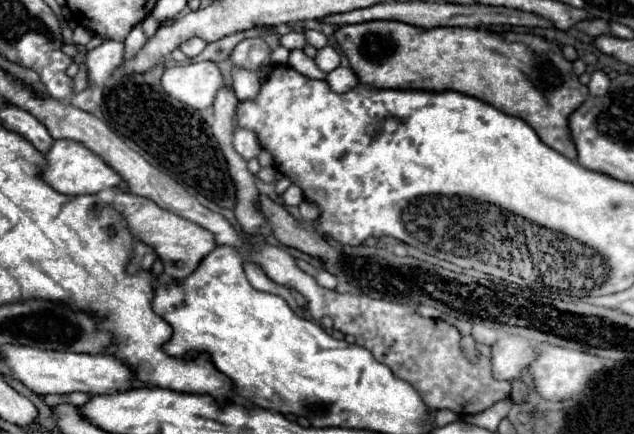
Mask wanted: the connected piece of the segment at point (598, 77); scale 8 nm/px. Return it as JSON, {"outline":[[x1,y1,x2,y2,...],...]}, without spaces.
{"outline":[[594,71,594,73,592,73,592,79,590,79,590,83,588,83,590,95,592,95,592,97,602,97,602,95,606,95,608,87,610,87,608,75,606,75,604,71]]}

